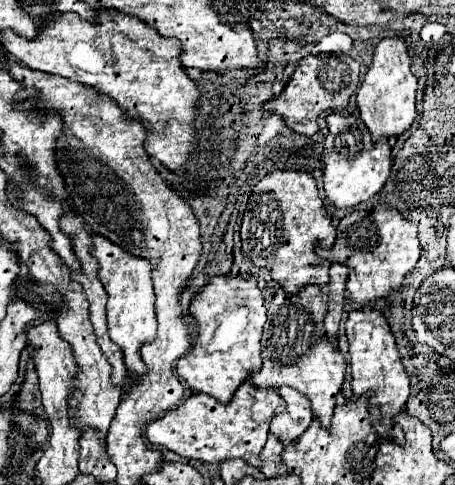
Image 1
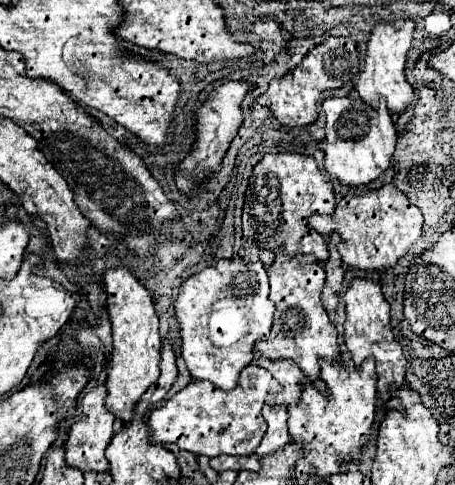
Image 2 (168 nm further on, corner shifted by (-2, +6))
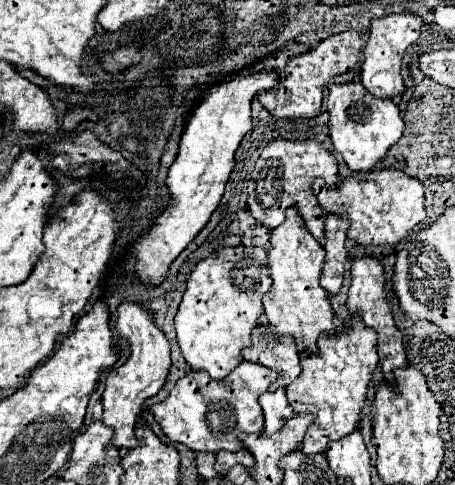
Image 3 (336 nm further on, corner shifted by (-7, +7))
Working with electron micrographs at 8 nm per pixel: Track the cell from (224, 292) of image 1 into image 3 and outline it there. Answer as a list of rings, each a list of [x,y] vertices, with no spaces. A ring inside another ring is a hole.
[[[241,244],[229,246],[199,260],[195,270],[191,272],[191,278],[187,280],[187,290],[175,316],[177,342],[181,346],[187,364],[193,370],[209,372],[209,376],[215,380],[225,378],[243,360],[241,350],[251,342],[251,330],[255,328],[257,318],[263,314],[263,296],[269,292],[269,288],[271,288],[271,276],[267,264],[267,250],[261,246],[255,248],[247,248]]]

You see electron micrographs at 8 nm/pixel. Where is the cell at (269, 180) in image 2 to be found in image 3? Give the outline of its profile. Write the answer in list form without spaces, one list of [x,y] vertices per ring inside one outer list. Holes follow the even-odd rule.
[[[285,138],[271,140],[265,146],[261,158],[257,160],[253,176],[247,184],[249,210],[251,210],[253,218],[271,230],[283,222],[285,210],[289,206],[295,206],[299,212],[303,212],[307,230],[321,242],[325,212],[321,210],[321,206],[311,190],[311,184],[315,178],[325,178],[329,186],[333,186],[337,182],[337,160],[321,142],[317,142],[317,140],[285,140]]]

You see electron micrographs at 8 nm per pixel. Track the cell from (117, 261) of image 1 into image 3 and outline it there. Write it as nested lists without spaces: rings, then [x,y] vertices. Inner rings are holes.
[[[123,302],[119,306],[117,314],[119,314],[119,318],[117,318],[119,334],[117,336],[121,336],[129,342],[131,356],[121,368],[111,370],[107,376],[105,392],[101,396],[103,424],[113,428],[113,432],[115,432],[111,446],[131,450],[137,446],[135,426],[137,426],[137,416],[141,412],[141,406],[147,398],[155,396],[163,388],[169,368],[171,368],[171,352],[169,352],[169,342],[167,342],[165,334],[155,326],[153,316],[145,308],[141,308],[139,304]]]

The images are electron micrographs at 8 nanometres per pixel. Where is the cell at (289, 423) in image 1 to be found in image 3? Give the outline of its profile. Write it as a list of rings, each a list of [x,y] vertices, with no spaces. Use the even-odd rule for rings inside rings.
[[[265,314],[257,320],[257,326],[251,334],[251,346],[243,348],[243,358],[257,362],[261,366],[277,370],[277,380],[273,388],[285,388],[301,374],[301,360],[291,336],[277,336],[269,330]]]

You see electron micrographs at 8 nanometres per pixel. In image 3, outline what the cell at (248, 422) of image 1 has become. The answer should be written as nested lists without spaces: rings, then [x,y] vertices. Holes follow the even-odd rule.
[[[247,360],[225,376],[225,380],[213,380],[203,370],[191,370],[175,384],[163,402],[151,406],[151,412],[171,442],[181,442],[195,452],[235,452],[243,448],[237,438],[241,432],[263,432],[263,410],[259,406],[259,396],[275,380],[275,370]]]

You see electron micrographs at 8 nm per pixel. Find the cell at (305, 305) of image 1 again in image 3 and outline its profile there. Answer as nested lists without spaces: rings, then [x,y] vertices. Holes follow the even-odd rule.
[[[297,208],[285,210],[285,222],[271,230],[269,242],[269,268],[273,286],[263,298],[269,324],[275,334],[289,334],[299,342],[301,348],[313,352],[315,342],[323,332],[335,332],[333,308],[329,304],[325,288],[319,284],[321,264],[325,256],[323,246],[307,232]]]

